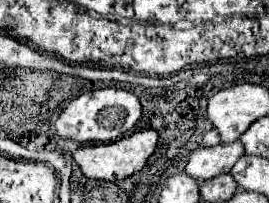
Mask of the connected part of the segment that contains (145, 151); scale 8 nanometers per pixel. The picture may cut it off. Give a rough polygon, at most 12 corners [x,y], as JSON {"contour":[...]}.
{"contour":[[153,129],[81,147],[89,179],[117,181],[141,171],[157,147]]}

